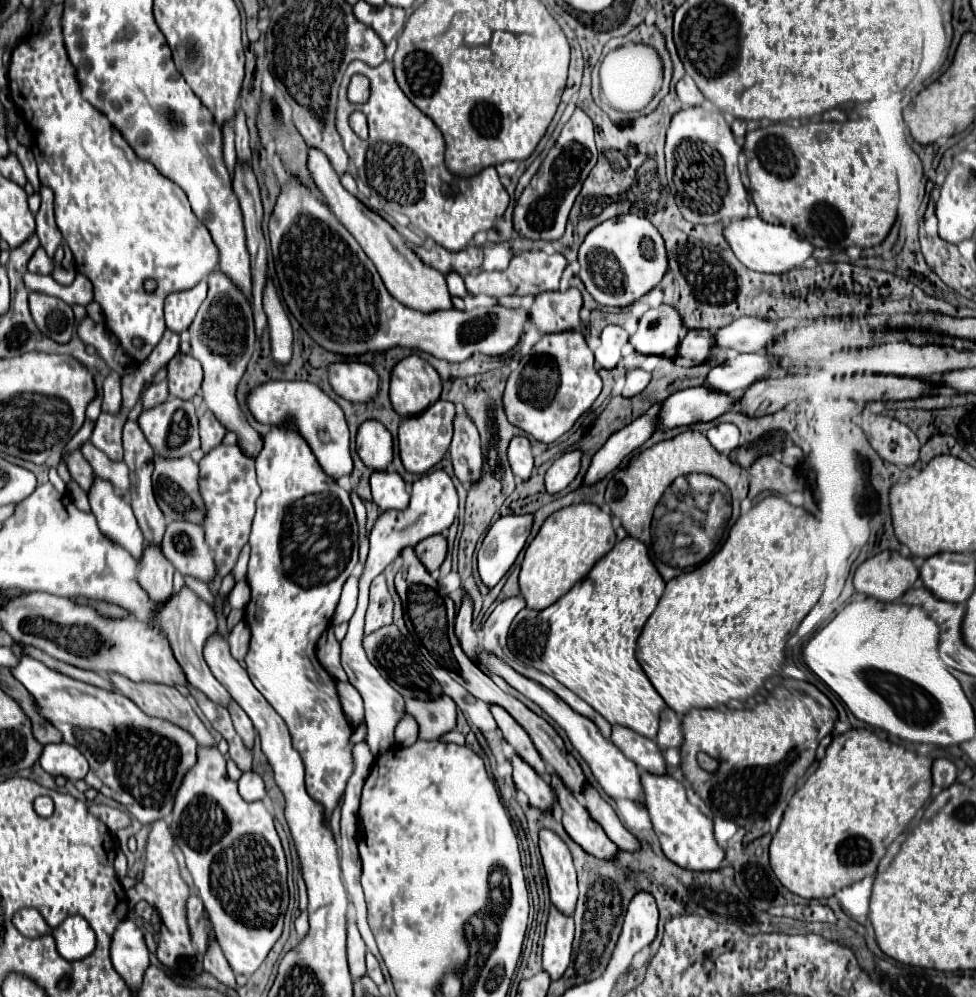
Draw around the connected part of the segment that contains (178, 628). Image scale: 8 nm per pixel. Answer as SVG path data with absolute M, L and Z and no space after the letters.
M185 587L179 595L173 595L173 601L169 605L165 605L165 609L161 611L159 627L163 627L163 631L165 631L165 635L167 635L169 643L171 643L171 649L175 653L175 659L179 661L179 665L183 667L183 671L187 673L187 679L197 689L201 689L211 701L227 707L229 701L231 701L231 695L213 677L209 665L203 659L203 647L205 647L207 639L217 631L217 617L213 613L213 609L203 599L199 599L189 587Z

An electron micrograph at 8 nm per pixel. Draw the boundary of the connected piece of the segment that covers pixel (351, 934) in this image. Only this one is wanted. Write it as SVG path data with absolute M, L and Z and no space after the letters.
M349 923L349 929L347 929L347 957L349 957L349 971L351 971L353 981L367 975L365 951L367 951L367 947L365 947L359 931L357 931L357 925Z

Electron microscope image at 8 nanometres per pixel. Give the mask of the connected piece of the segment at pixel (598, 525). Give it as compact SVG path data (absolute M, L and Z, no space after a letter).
M579 503L549 515L537 537L525 549L525 559L521 563L519 587L527 607L541 611L553 605L577 581L581 581L601 557L613 549L615 541L617 537L611 525L611 515L603 513L597 505Z

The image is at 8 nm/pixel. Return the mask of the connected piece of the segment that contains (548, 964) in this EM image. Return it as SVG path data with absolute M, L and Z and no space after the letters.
M551 905L547 931L543 939L543 969L551 979L559 979L567 965L571 963L571 943L573 943L573 917L563 915Z

